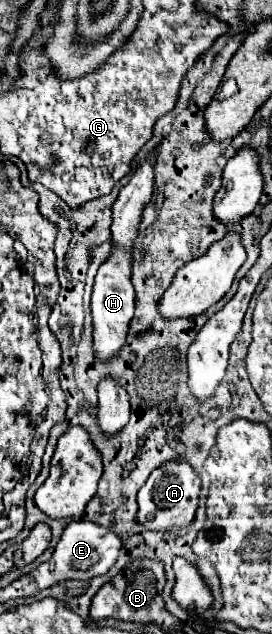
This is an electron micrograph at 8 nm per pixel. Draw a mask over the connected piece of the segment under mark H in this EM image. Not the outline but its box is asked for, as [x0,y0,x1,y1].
[92,150,158,360]

